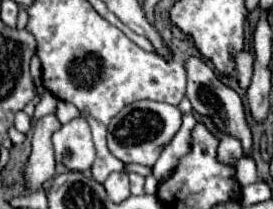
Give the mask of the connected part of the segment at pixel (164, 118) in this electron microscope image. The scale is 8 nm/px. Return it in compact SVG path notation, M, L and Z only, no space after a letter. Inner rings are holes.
M137 101L123 107L109 123L107 147L123 163L139 163L153 167L163 147L173 139L181 127L181 111L169 103L159 101Z

